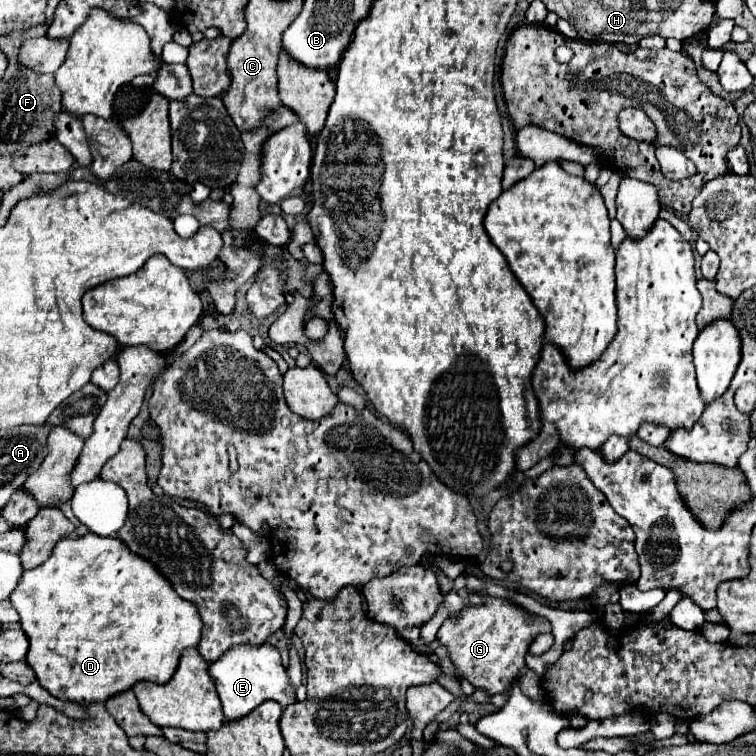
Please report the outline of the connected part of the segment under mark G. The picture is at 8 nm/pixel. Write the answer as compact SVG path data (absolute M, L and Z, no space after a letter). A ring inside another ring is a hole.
M484 594L482 600L482 606L464 608L458 620L448 618L440 626L436 640L446 646L460 680L468 680L474 688L486 690L488 694L504 694L510 682L520 676L524 668L524 656L534 636L552 632L552 624L542 616L530 614L512 600L492 598Z

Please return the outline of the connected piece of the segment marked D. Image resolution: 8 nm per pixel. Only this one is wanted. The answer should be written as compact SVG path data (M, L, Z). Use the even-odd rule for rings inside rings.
M92 532L84 534L82 538L62 538L54 546L54 550L52 550L52 554L46 562L42 562L38 568L24 572L22 584L16 588L14 596L10 596L10 602L16 608L16 612L20 614L22 630L24 630L28 642L30 642L30 648L28 648L28 654L26 654L26 664L34 670L40 686L44 690L48 690L54 698L76 702L76 704L82 704L82 706L88 706L88 704L94 704L94 702L106 702L108 698L130 690L130 686L134 686L136 682L142 682L142 680L166 684L178 668L180 652L186 646L196 646L200 642L202 620L200 620L194 604L174 596L170 584L166 584L166 580L162 580L162 576L158 576L158 572L154 572L154 566L146 564L146 560L138 560L132 552L126 552L126 548L122 548L122 544L118 544L116 538L102 538L102 536L96 536Z

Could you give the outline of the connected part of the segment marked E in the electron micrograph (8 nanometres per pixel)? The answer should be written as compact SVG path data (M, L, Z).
M248 644L246 648L232 648L226 656L222 656L222 660L210 664L210 676L216 682L216 692L224 710L224 722L236 722L248 716L252 708L266 700L274 700L282 704L282 708L296 702L294 688L280 660L280 652L270 644L262 644L258 648L250 648Z

